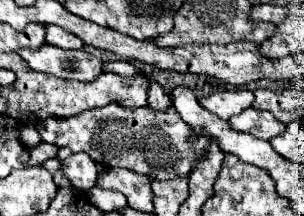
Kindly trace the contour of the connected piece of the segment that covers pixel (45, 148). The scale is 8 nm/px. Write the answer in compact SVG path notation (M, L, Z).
M38 143L36 147L28 149L28 153L32 153L32 157L28 159L28 165L24 165L24 167L42 165L46 159L54 159L58 155L58 147L50 145L50 143Z

